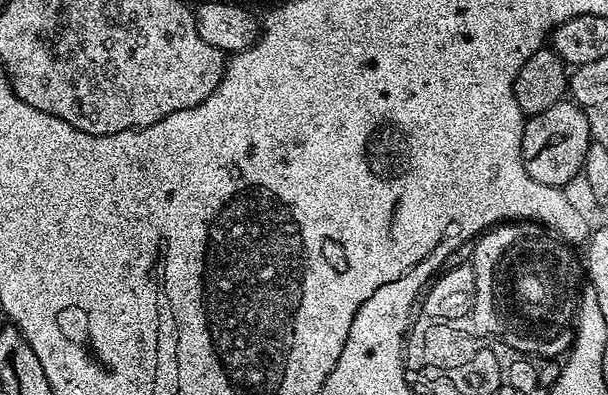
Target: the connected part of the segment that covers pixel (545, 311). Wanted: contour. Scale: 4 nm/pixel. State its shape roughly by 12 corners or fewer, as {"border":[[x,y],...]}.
{"border":[[537,223],[477,237],[473,331],[558,358],[564,308],[540,306]]}

